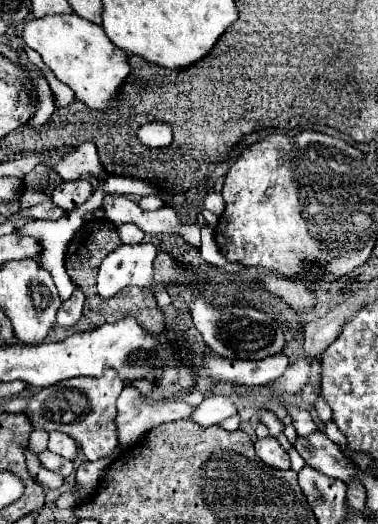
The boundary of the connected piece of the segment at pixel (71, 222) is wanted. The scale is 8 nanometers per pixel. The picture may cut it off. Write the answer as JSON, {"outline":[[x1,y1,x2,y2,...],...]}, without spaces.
{"outline":[[105,181,105,183,99,185,99,189,91,195,91,199,89,199,83,207,65,213,65,215,63,215,61,219,57,219,57,221,31,221,31,223,23,225,21,229,17,229,19,235,31,235,31,237,37,237,37,239,41,241,41,245,43,245,43,253,39,255,41,267,45,267,45,269,53,275,55,285,57,285,57,291,59,291,59,297,61,297,63,301,67,301,67,299,71,297,71,293,75,291,75,283,71,281,71,277,69,277,67,271,65,271,65,249,67,249,71,237,75,235,75,231,83,225,83,215,85,215,83,211,97,211,97,209,101,207,101,201,103,201,103,197,105,197,107,193,109,193,109,183]]}

